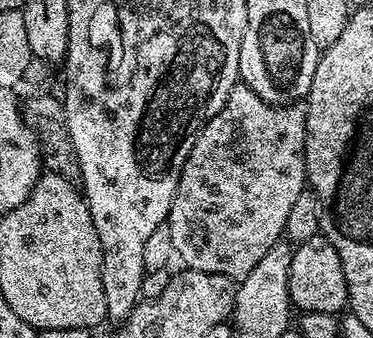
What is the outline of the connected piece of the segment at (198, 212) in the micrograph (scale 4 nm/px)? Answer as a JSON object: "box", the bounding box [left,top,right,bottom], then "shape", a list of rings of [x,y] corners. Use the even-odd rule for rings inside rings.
{"box":[166,82,306,281],"shape":[[[237,82],[230,90],[226,98],[226,106],[206,122],[206,126],[198,134],[194,142],[194,150],[190,150],[190,158],[186,158],[186,166],[182,166],[182,174],[178,178],[178,190],[174,190],[174,198],[170,206],[170,214],[166,223],[170,228],[170,235],[173,239],[173,250],[175,255],[180,256],[180,264],[186,268],[202,270],[210,274],[226,274],[231,280],[241,281],[246,274],[250,274],[258,262],[269,253],[270,249],[276,245],[284,236],[286,217],[289,216],[291,208],[298,194],[306,191],[306,177],[304,175],[304,113],[305,109],[300,106],[277,106],[267,104],[254,90],[250,90],[242,82]]]}

